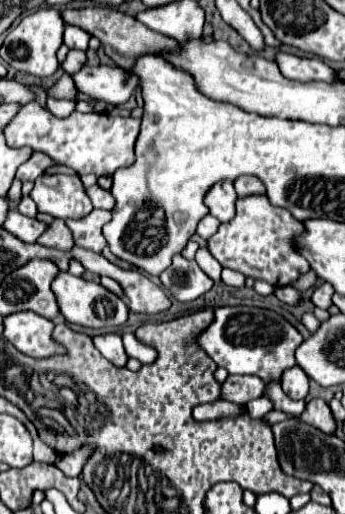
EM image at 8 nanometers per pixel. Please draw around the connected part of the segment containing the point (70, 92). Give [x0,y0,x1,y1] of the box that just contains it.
[48,74,76,100]

